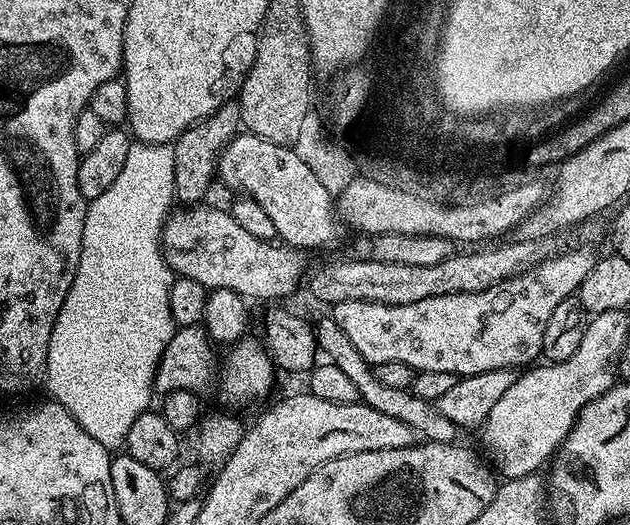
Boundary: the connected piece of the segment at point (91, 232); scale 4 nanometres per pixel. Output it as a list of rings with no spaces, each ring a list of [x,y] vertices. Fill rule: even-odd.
[[[130,142],[127,161],[123,164],[119,177],[115,177],[113,184],[105,192],[99,193],[99,197],[92,199],[85,208],[83,245],[79,253],[79,265],[75,277],[71,281],[71,289],[67,293],[67,297],[55,317],[55,325],[51,329],[51,341],[47,345],[44,386],[49,386],[49,391],[53,394],[50,395],[52,402],[63,405],[63,409],[67,409],[67,413],[71,413],[71,417],[75,417],[75,421],[79,421],[79,425],[83,429],[87,429],[87,433],[91,433],[91,437],[95,437],[95,441],[99,441],[99,445],[103,445],[107,449],[120,448],[125,442],[131,425],[135,425],[135,417],[150,410],[152,403],[149,402],[155,399],[153,378],[157,372],[159,361],[163,357],[163,349],[167,349],[167,341],[171,341],[175,330],[175,324],[171,317],[171,305],[169,304],[175,272],[169,268],[169,260],[165,257],[160,240],[161,230],[165,228],[165,221],[171,214],[171,208],[174,206],[172,203],[175,203],[174,185],[175,153],[170,144]]]

